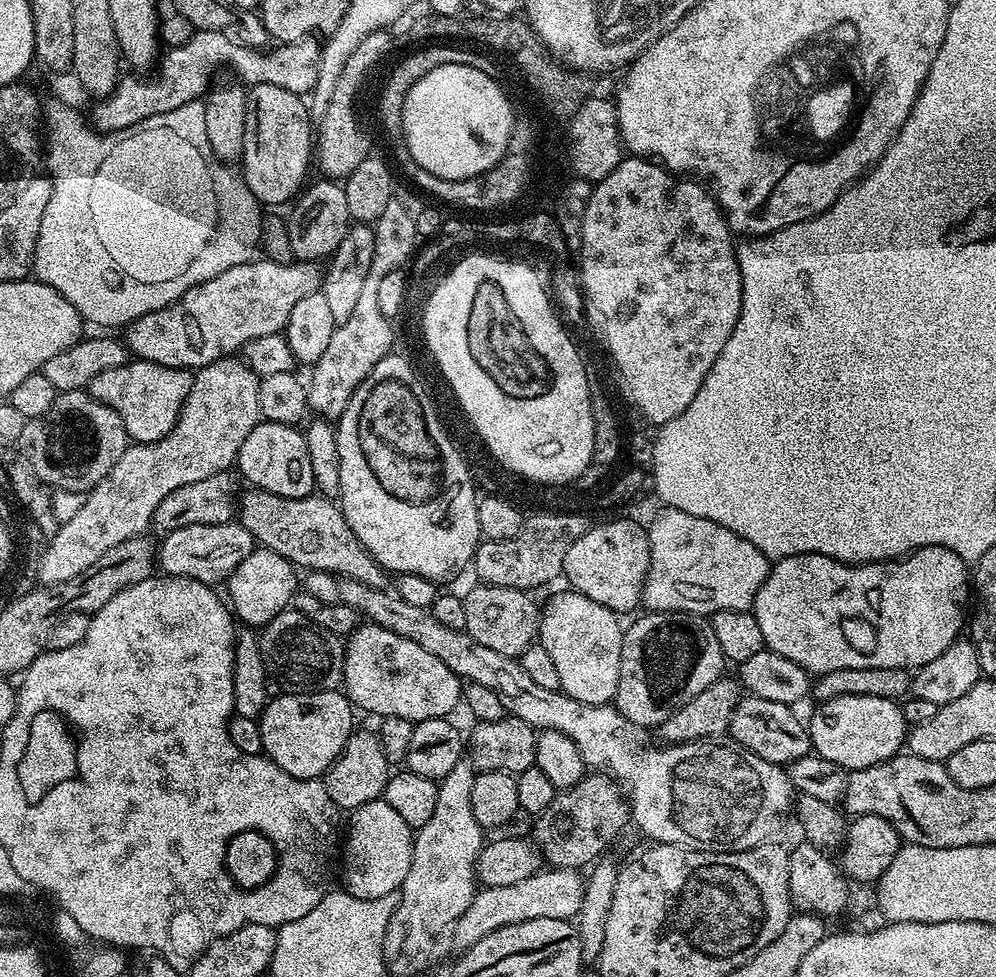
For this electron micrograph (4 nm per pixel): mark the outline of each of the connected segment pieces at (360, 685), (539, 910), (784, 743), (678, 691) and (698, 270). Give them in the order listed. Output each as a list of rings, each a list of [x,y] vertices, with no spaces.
[[[371,622],[357,626],[347,637],[344,645],[344,679],[343,691],[357,709],[373,712],[376,718],[393,716],[406,718],[413,722],[421,720],[438,720],[451,717],[452,711],[462,704],[462,681],[442,662],[442,658],[434,658],[434,654],[426,654],[422,646],[410,642],[410,638],[402,638],[402,634],[394,634],[394,630],[386,630]]]
[[[553,868],[530,874],[514,886],[481,887],[476,897],[466,906],[466,910],[457,918],[454,925],[456,944],[460,950],[474,947],[486,934],[502,930],[502,926],[514,926],[534,918],[558,918],[572,920],[580,915],[584,898],[585,877],[575,868]]]
[[[745,695],[736,703],[727,735],[746,746],[746,750],[758,754],[758,758],[771,764],[787,766],[812,752],[812,740],[808,736],[805,721],[796,717],[796,711],[790,704]]]
[[[650,612],[644,616],[637,615],[632,625],[623,629],[622,654],[618,670],[618,686],[614,707],[627,720],[640,725],[645,730],[655,729],[670,714],[677,712],[690,698],[695,698],[706,690],[714,681],[725,675],[726,661],[722,654],[722,646],[718,646],[718,638],[714,634],[714,626],[707,615],[694,612]]]
[[[632,154],[621,159],[620,164],[614,166],[610,174],[606,174],[606,178],[595,181],[586,214],[582,218],[582,246],[578,253],[578,279],[582,285],[583,311],[591,327],[599,333],[605,333],[608,344],[612,344],[612,356],[616,356],[616,364],[620,364],[620,373],[624,372],[623,378],[618,380],[619,387],[628,384],[628,392],[623,395],[623,399],[632,403],[653,426],[678,418],[678,414],[682,414],[682,410],[686,410],[686,406],[694,402],[694,394],[698,394],[706,374],[710,374],[710,366],[714,366],[714,358],[722,354],[722,346],[726,346],[726,338],[730,338],[738,322],[738,314],[742,308],[742,282],[736,261],[737,245],[732,244],[732,239],[734,233],[711,191],[699,179],[685,178],[670,172],[659,162]]]

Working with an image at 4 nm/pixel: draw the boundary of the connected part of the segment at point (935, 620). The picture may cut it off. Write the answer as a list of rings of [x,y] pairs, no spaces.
[[[926,546],[917,548],[899,560],[886,560],[871,564],[844,564],[822,554],[794,554],[783,556],[775,561],[768,569],[766,582],[756,595],[756,601],[751,606],[751,612],[758,618],[758,626],[762,626],[762,638],[767,651],[782,654],[782,658],[790,658],[790,662],[798,662],[798,666],[805,668],[810,674],[817,677],[826,675],[830,670],[850,670],[851,668],[907,668],[915,670],[921,668],[926,662],[934,662],[938,654],[942,654],[965,631],[966,616],[964,620],[964,607],[970,604],[970,568],[965,564],[954,550],[946,550],[942,546]]]

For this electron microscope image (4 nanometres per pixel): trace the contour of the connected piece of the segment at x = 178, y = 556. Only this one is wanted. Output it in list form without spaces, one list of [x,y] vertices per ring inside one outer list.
[[[239,522],[215,524],[214,526],[182,526],[182,530],[174,530],[163,537],[164,541],[158,544],[158,568],[165,576],[185,576],[209,586],[216,586],[227,581],[233,572],[252,553],[254,541],[250,530],[246,530]]]

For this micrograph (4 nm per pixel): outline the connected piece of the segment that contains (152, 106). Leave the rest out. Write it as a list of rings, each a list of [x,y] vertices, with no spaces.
[[[196,30],[189,41],[180,47],[169,47],[159,57],[158,67],[155,69],[155,72],[157,71],[156,76],[148,76],[152,74],[121,75],[120,81],[118,81],[112,93],[109,96],[97,99],[93,103],[96,105],[92,108],[91,127],[101,134],[128,130],[130,126],[134,126],[146,118],[157,116],[158,114],[166,114],[170,110],[178,110],[178,106],[186,106],[199,101],[209,91],[210,85],[213,83],[213,81],[211,82],[212,75],[223,64],[228,68],[233,68],[236,71],[235,79],[245,85],[253,86],[255,84],[270,83],[274,86],[280,86],[284,90],[292,91],[294,95],[303,98],[307,97],[311,93],[312,87],[318,82],[321,45],[319,43],[315,44],[314,41],[315,39],[309,38],[307,40],[299,40],[293,44],[280,44],[276,46],[273,52],[259,52],[256,48],[247,48],[249,46],[247,43],[237,42],[227,32],[215,32],[214,30],[201,32]]]

